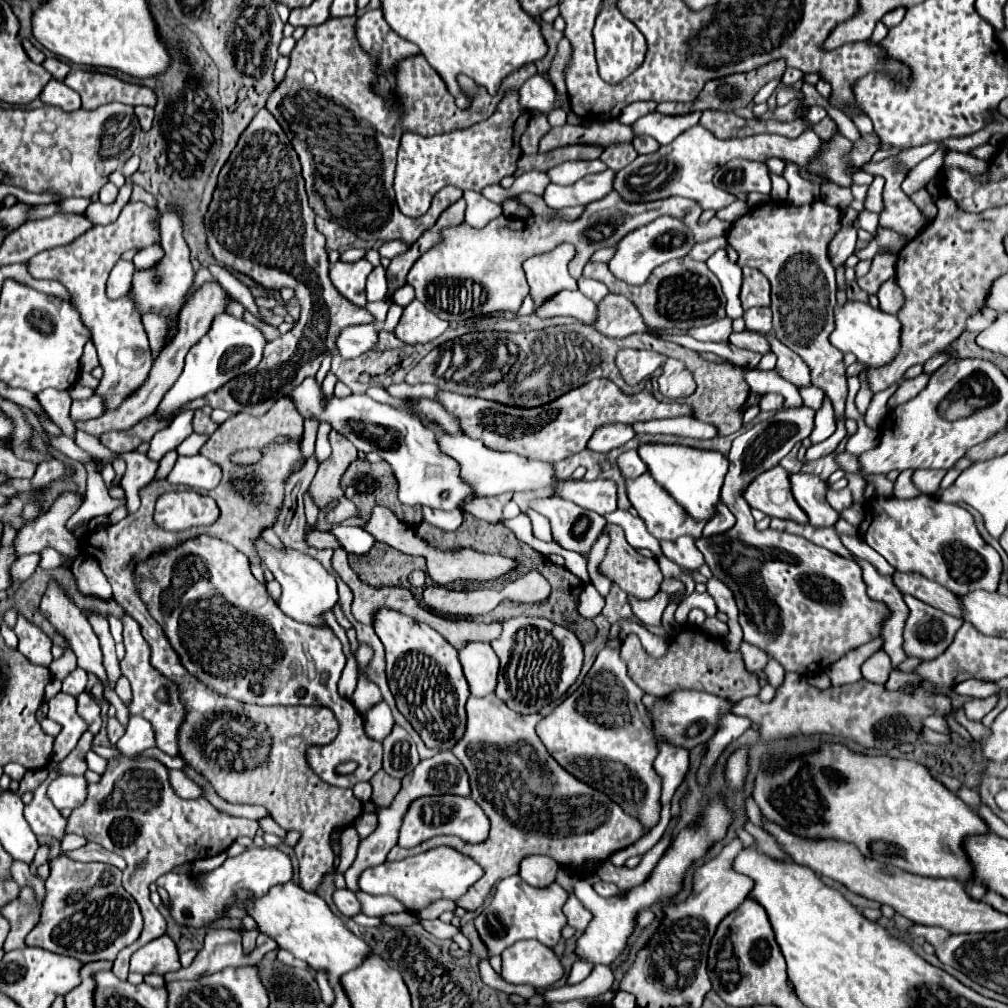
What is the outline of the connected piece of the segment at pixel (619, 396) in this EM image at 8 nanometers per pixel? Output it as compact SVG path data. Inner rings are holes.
M594 379L586 385L580 385L558 399L540 405L540 407L512 407L496 401L486 401L478 397L466 397L460 393L439 391L436 401L456 417L460 423L460 431L472 439L482 441L488 449L494 451L512 451L528 459L540 459L556 463L574 453L580 453L588 439L600 425L606 423L626 423L634 425L638 421L652 419L668 419L668 417L694 417L692 407L682 403L664 403L652 397L652 384L647 381L643 391L636 395L624 395L612 381Z

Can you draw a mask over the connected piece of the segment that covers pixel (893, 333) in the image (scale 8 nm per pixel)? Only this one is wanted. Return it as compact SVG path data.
M848 301L844 307L836 307L836 329L832 331L830 343L842 353L854 353L858 363L868 369L880 369L892 363L900 353L900 333L902 325L896 315L874 309L868 303Z

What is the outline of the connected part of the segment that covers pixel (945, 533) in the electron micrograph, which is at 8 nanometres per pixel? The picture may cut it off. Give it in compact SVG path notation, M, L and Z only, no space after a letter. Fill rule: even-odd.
M918 495L912 499L898 497L874 497L864 505L864 519L858 525L858 535L878 551L896 571L902 573L920 573L926 579L940 583L956 595L966 595L976 589L996 591L1002 559L994 547L990 547L976 529L974 517L960 505L944 503L934 495Z

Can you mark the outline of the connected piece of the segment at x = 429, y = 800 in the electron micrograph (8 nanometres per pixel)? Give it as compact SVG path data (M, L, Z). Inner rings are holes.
M438 795L438 797L420 797L416 799L402 823L400 829L400 847L414 847L434 835L456 835L468 843L482 843L488 839L490 833L490 819L482 811L482 807L468 795Z

